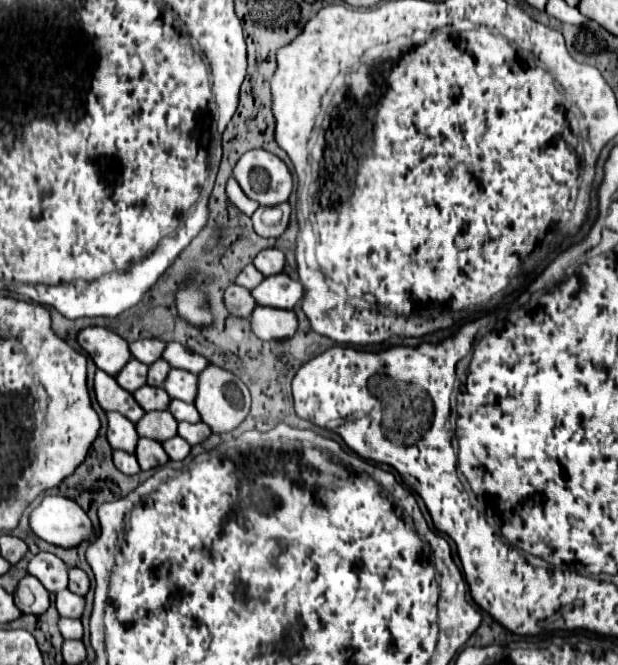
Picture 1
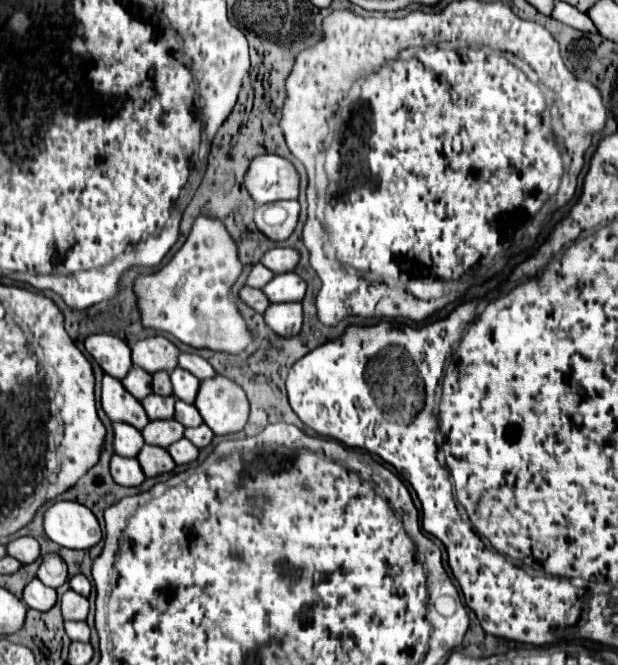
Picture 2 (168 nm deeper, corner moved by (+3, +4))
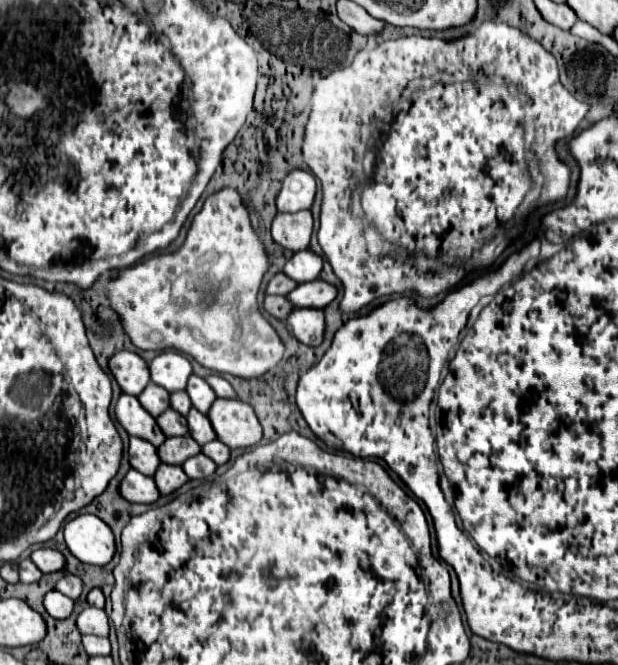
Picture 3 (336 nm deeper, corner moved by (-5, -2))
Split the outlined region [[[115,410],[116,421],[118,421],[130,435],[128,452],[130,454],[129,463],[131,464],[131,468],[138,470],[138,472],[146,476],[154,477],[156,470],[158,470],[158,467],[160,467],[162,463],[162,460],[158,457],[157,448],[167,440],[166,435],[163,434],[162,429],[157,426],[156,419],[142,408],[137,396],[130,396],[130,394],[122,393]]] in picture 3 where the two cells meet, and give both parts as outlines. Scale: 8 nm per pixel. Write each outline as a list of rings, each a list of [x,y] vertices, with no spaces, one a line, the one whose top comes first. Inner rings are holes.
[[[122,393],[116,404],[116,421],[119,422],[128,434],[141,438],[159,448],[166,441],[166,435],[157,426],[156,419],[144,410],[137,396]]]
[[[131,436],[129,440],[128,452],[130,454],[129,463],[131,468],[146,476],[154,477],[156,470],[162,463],[155,446],[146,440],[134,436]]]

